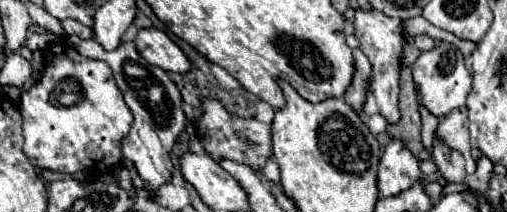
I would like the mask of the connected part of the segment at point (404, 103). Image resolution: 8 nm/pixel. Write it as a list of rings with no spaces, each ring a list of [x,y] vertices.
[[[408,66],[400,68],[400,122],[388,126],[388,134],[392,138],[404,140],[404,144],[420,156],[420,160],[428,160],[430,152],[422,146],[420,138],[420,112],[412,84],[412,70]]]

